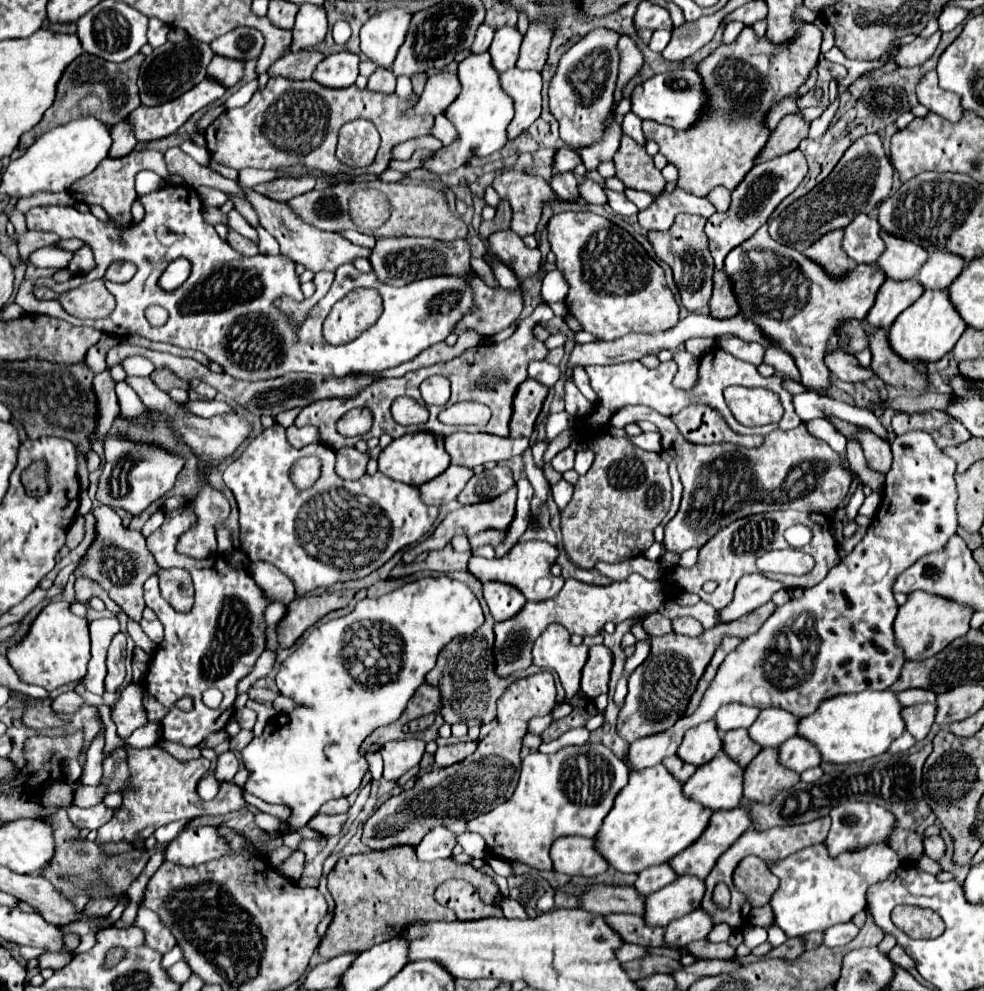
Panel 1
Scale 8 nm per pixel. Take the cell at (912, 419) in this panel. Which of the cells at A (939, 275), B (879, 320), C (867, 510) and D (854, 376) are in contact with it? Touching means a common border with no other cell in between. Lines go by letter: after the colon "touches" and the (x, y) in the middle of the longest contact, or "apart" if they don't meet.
A: apart
B: apart
C: apart
D: apart

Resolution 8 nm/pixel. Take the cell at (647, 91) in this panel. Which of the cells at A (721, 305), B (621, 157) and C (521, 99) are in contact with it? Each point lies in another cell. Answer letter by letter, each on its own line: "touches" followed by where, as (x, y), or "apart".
A: apart
B: apart
C: apart

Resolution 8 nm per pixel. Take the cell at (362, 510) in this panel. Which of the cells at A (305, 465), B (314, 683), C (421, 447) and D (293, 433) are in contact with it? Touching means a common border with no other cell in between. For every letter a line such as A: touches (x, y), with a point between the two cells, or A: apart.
A: touches (318, 477)
B: apart
C: touches (397, 480)
D: touches (295, 446)

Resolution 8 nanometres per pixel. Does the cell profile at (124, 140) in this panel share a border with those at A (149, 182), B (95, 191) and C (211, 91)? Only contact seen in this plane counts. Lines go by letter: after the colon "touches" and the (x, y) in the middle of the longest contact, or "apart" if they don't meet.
A: apart
B: touches (121, 156)
C: touches (133, 130)

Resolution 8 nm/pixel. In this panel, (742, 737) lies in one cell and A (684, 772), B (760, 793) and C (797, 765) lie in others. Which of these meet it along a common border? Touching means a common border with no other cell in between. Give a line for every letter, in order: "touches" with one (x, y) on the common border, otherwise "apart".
A: apart
B: touches (753, 758)
C: apart

